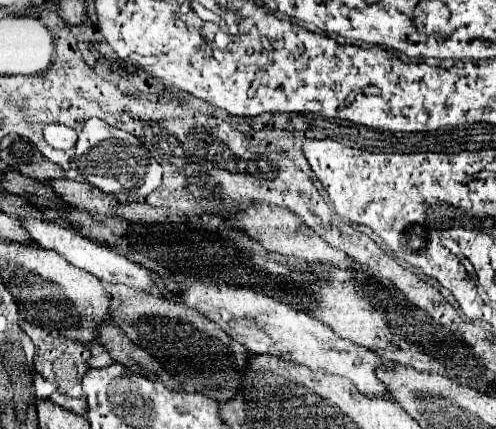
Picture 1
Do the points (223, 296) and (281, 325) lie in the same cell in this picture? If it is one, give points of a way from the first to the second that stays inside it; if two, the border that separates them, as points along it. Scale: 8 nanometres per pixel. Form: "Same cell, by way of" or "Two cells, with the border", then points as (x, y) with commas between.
Same cell, by way of (271, 313)

